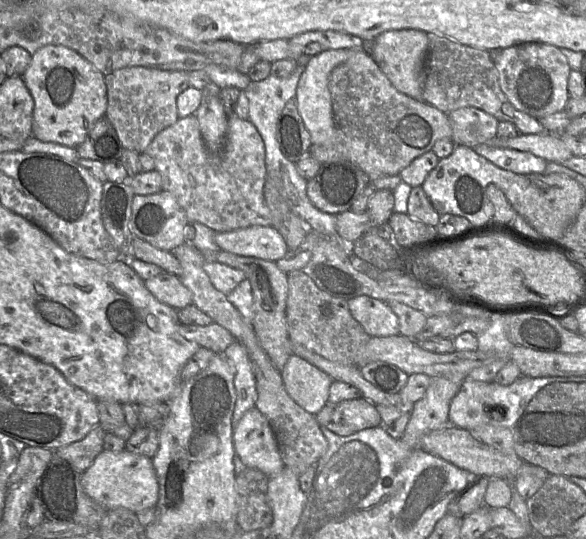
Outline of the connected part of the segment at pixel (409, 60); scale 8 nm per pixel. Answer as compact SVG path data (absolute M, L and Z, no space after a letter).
M417 29L388 30L373 40L371 56L398 91L416 100L424 101L424 64L428 43L428 35L425 31Z

